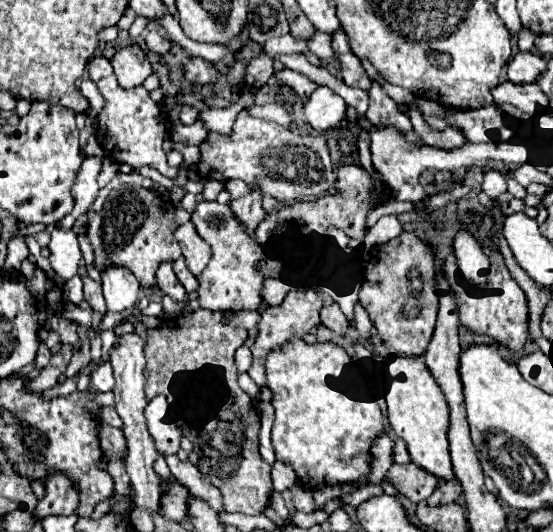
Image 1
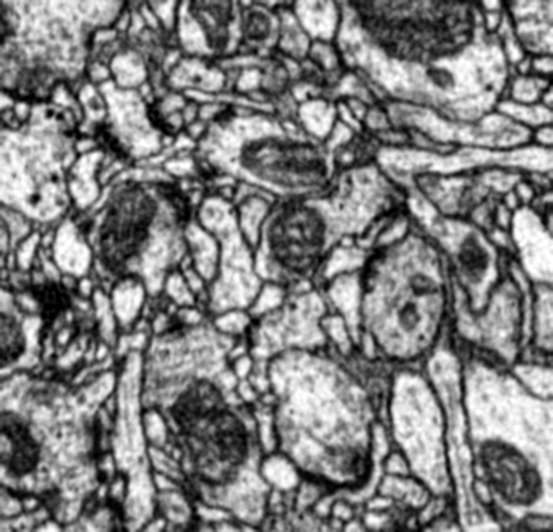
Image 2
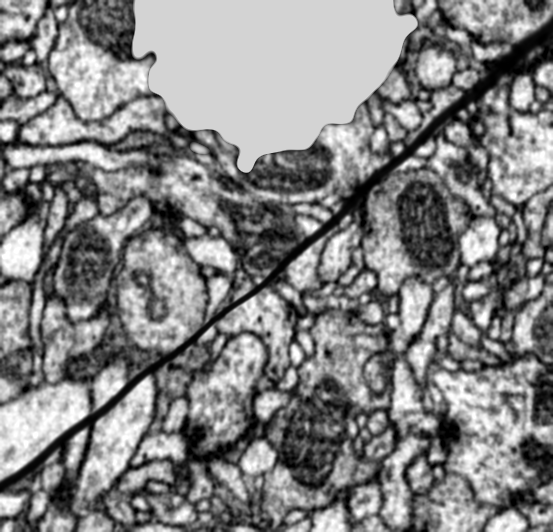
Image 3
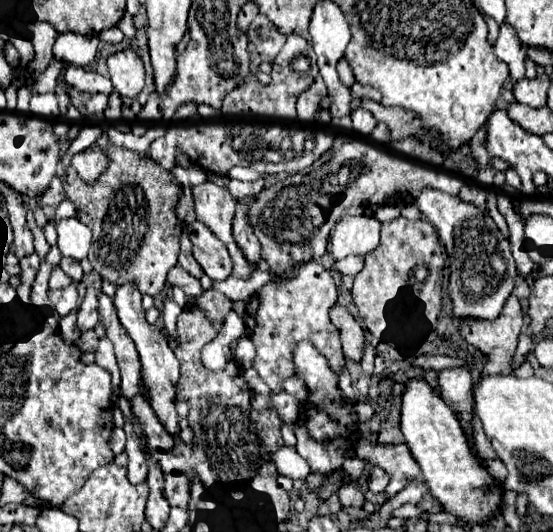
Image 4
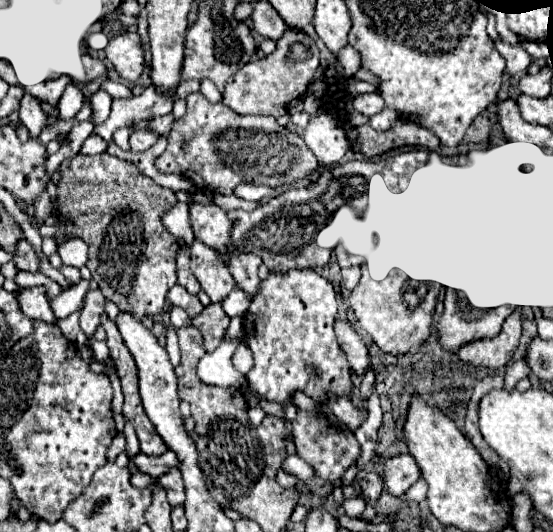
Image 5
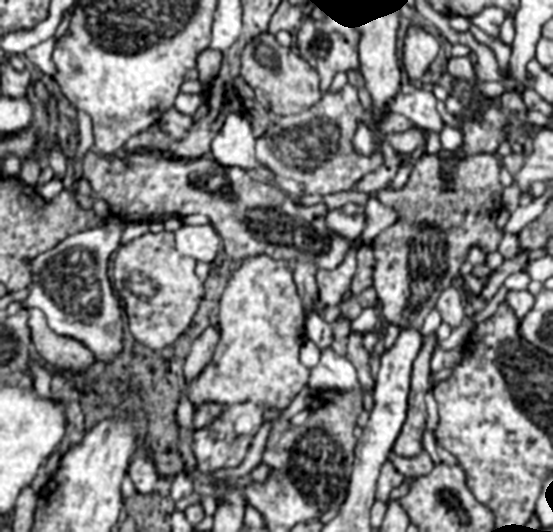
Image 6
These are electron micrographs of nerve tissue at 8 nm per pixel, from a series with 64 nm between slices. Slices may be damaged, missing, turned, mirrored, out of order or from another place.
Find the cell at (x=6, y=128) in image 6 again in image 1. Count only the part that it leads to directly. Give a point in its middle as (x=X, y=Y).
(x=529, y=98)

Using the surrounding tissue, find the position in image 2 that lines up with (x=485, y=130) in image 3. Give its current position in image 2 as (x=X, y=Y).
(x=64, y=148)

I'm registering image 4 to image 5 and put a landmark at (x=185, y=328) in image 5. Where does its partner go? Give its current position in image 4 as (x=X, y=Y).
(x=187, y=313)

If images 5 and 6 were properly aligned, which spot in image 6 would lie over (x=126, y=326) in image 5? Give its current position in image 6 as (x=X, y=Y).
(x=420, y=327)

